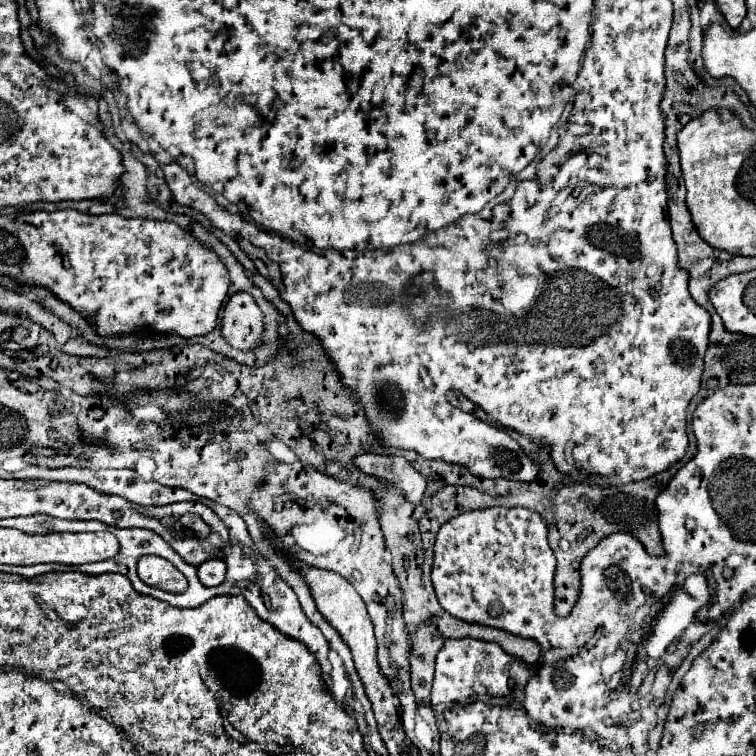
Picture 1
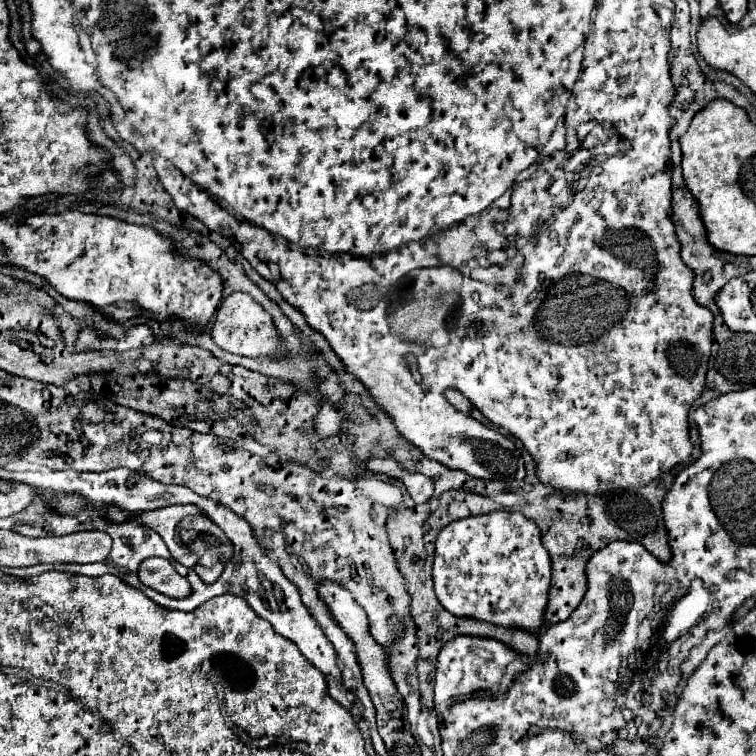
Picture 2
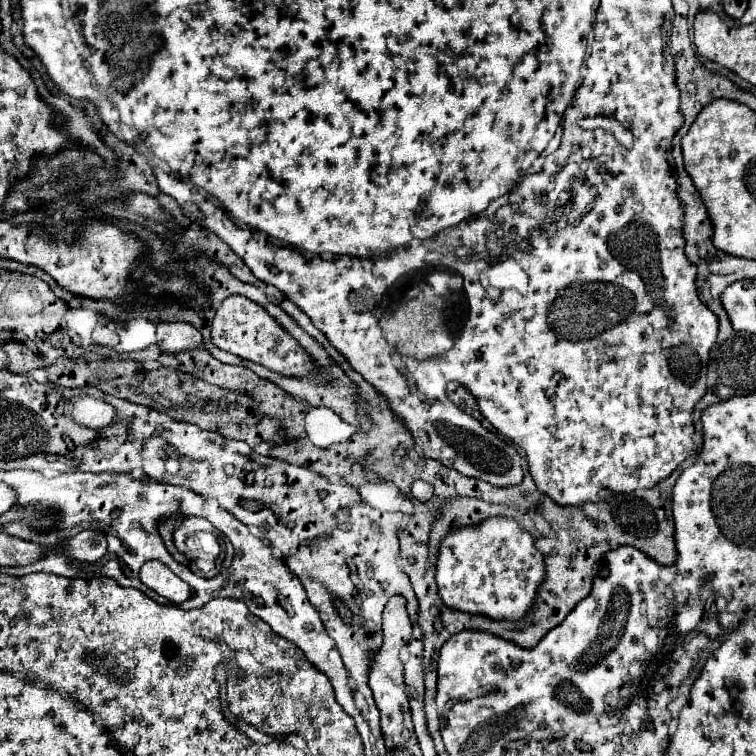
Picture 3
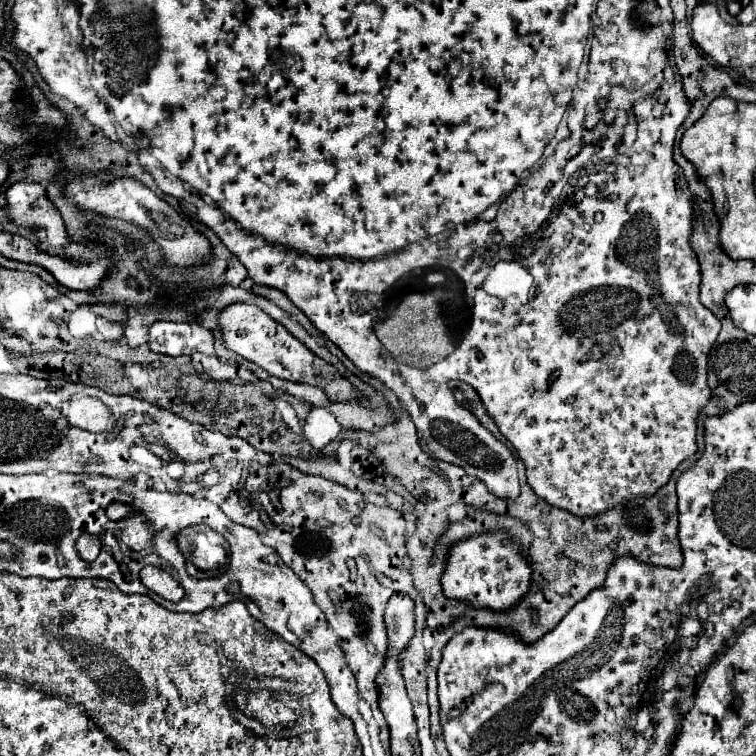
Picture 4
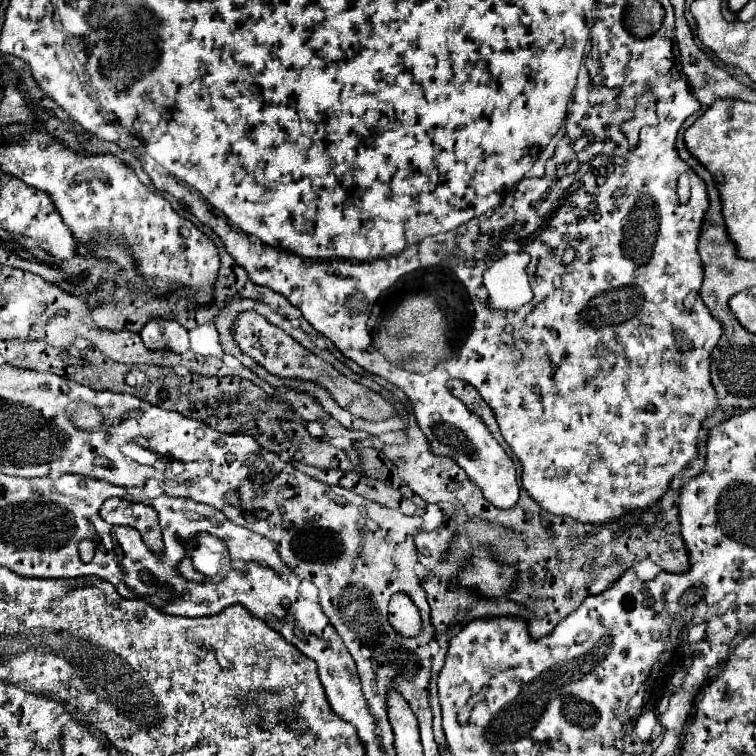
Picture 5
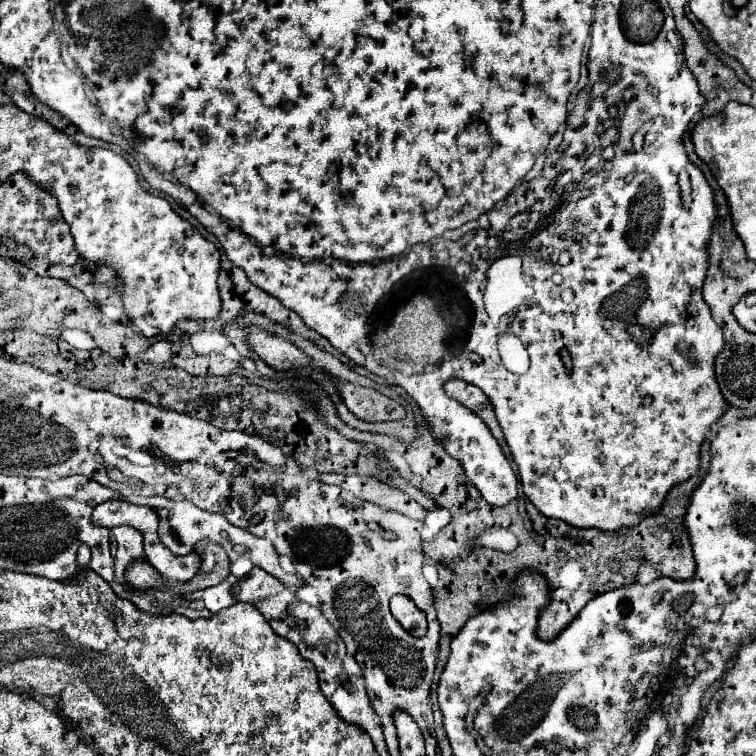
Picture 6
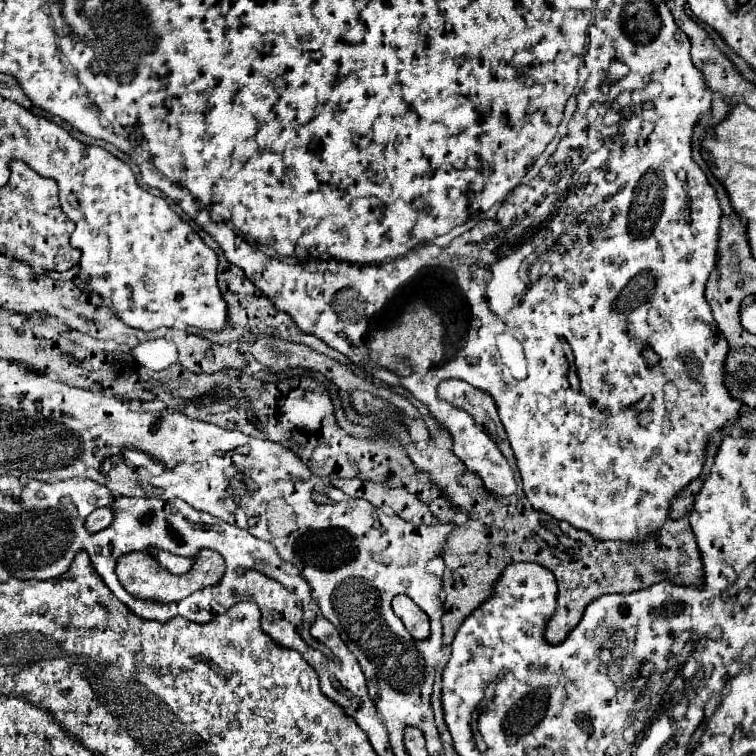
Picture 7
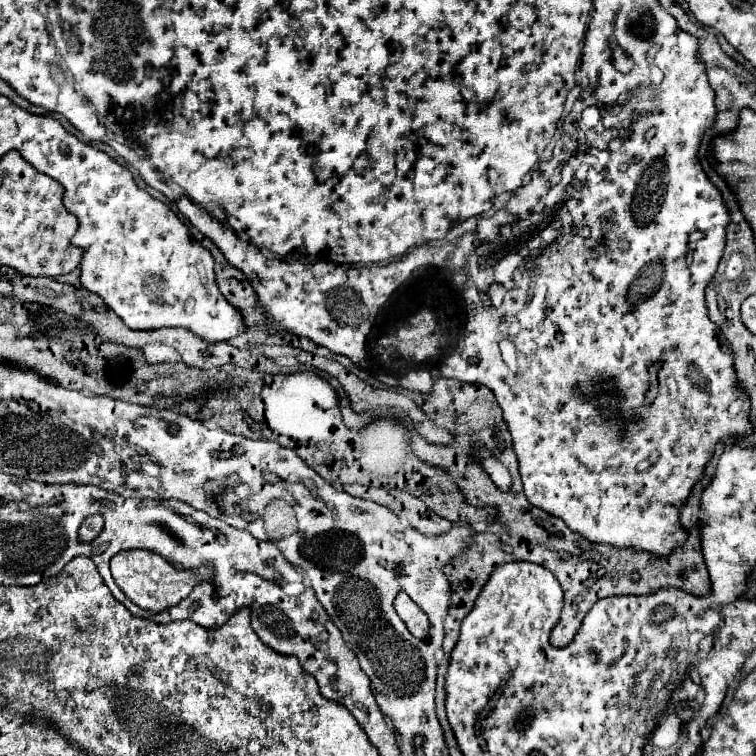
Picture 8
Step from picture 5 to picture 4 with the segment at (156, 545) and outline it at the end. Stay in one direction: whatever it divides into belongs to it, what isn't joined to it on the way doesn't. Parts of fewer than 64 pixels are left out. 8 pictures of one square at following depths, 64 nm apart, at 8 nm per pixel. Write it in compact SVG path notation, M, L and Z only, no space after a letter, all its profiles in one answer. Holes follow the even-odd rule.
M114 502L110 508L106 508L106 516L110 520L114 520L114 522L120 522L122 518L130 518L130 506Z

